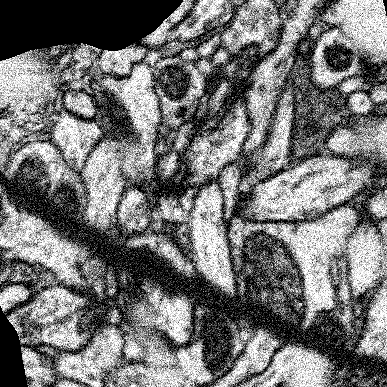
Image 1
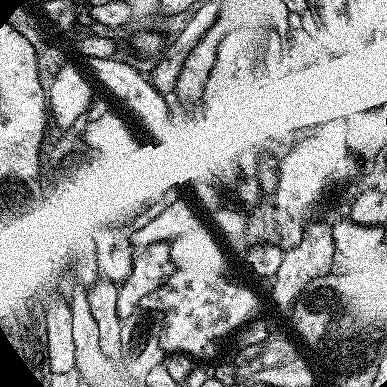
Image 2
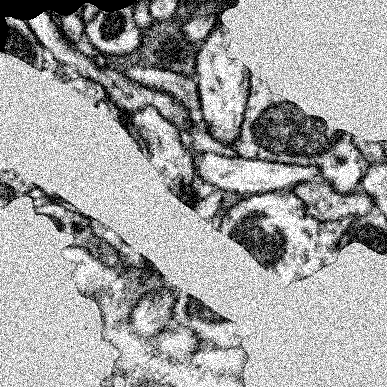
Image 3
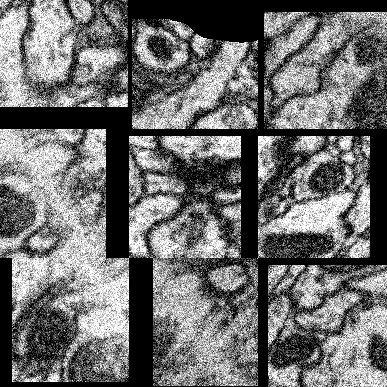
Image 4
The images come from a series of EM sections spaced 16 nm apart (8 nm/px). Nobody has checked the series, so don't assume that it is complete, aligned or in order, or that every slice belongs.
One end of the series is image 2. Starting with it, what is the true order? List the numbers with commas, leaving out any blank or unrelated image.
2, 3, 1, 4

